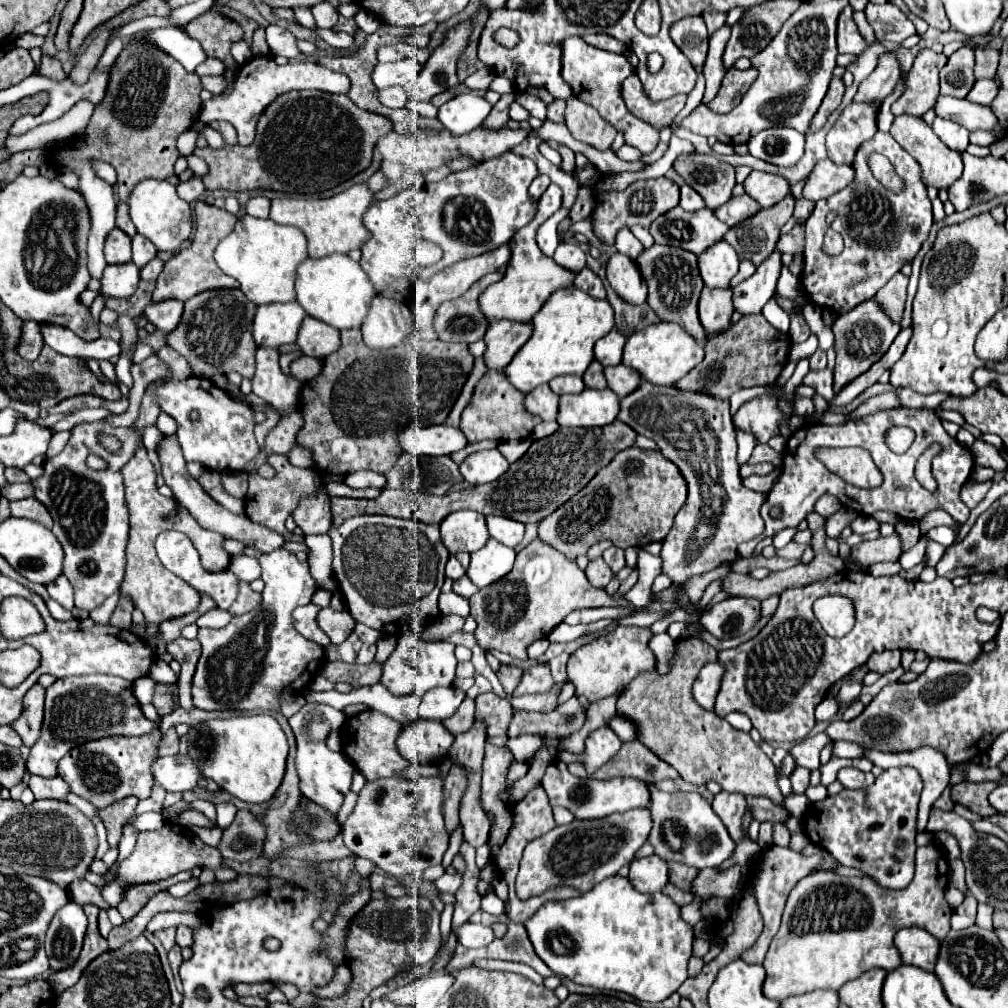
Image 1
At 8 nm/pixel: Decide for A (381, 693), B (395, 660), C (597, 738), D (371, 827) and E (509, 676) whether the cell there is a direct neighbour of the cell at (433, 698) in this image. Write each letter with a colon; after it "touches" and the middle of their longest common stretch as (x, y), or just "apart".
A: touches (419, 707)
B: touches (435, 688)
C: apart
D: apart
E: apart

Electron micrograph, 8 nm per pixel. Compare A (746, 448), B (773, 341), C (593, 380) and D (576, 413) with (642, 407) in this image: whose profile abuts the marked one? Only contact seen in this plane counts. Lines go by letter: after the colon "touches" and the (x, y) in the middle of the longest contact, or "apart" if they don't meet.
A: touches (736, 447)
B: touches (699, 393)
C: apart
D: touches (619, 408)

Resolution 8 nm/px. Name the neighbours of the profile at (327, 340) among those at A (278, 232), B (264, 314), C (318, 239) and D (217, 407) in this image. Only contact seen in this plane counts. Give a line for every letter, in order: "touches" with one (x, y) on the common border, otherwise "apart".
A: apart
B: touches (299, 328)
C: apart
D: apart

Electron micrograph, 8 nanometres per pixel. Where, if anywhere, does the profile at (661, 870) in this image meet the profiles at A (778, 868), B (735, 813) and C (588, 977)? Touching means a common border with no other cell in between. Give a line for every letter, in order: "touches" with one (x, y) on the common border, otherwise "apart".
A: apart
B: apart
C: touches (641, 891)

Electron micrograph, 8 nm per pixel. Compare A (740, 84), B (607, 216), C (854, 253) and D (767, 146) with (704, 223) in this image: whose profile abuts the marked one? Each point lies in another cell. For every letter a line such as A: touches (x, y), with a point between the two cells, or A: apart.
A: apart
B: touches (662, 215)
C: apart
D: apart

